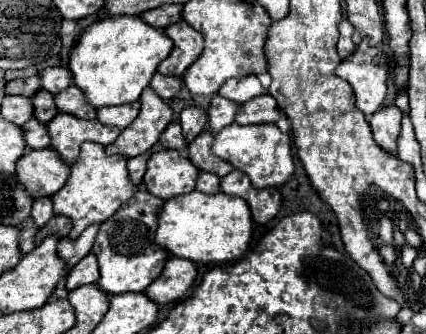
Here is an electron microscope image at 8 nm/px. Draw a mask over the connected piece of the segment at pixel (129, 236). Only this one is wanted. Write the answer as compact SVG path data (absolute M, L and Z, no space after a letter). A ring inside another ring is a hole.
M140 189L110 221L104 221L100 225L100 231L96 235L92 253L86 255L82 261L78 261L72 271L66 277L66 289L72 291L80 285L96 283L96 287L106 295L120 295L120 293L142 293L156 277L160 277L162 267L168 259L166 249L158 247L154 243L154 233L158 225L158 209L162 207L162 199L146 193ZM98 267L100 267L100 279L98 279Z

